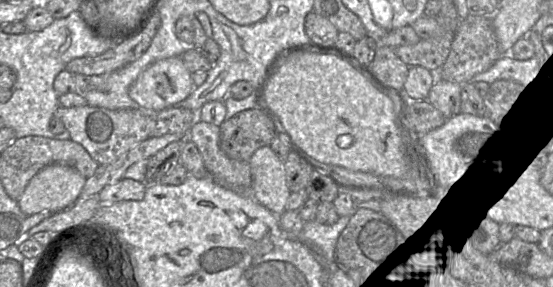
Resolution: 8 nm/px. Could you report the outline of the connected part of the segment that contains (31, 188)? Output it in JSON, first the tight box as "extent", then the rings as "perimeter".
{"extent":[18,164,86,215],"perimeter":[[[66,164],[47,165],[29,181],[18,199],[20,209],[26,215],[64,210],[78,200],[86,179]]]}

